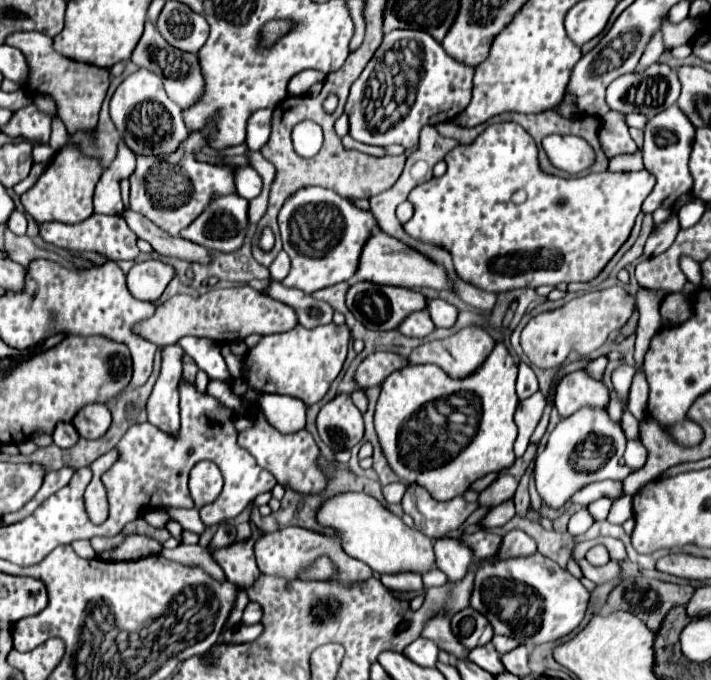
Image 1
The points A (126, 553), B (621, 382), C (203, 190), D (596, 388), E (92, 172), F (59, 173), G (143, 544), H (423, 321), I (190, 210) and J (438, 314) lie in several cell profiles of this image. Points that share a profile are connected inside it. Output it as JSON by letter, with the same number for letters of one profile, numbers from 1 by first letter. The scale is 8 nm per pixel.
{"A":1,"B":2,"C":3,"D":4,"E":5,"F":5,"G":1,"H":6,"I":3,"J":7}

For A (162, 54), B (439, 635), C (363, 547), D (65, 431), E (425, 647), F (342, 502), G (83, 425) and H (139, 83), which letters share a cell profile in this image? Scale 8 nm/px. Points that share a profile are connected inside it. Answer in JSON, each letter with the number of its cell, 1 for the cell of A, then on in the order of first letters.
{"A":1,"B":2,"C":3,"D":4,"E":5,"F":3,"G":6,"H":7}

